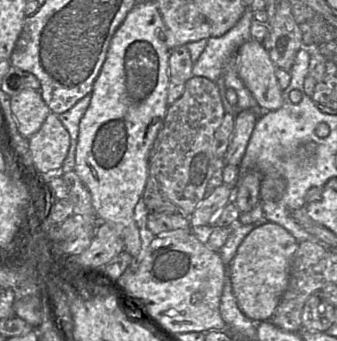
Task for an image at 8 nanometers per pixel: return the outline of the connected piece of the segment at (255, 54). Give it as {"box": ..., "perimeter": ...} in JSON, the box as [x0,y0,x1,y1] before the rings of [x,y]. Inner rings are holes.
{"box":[237,38,283,111],"perimeter":[[[251,38],[239,48],[237,71],[260,108],[272,111],[283,105],[276,67],[263,43]]]}

